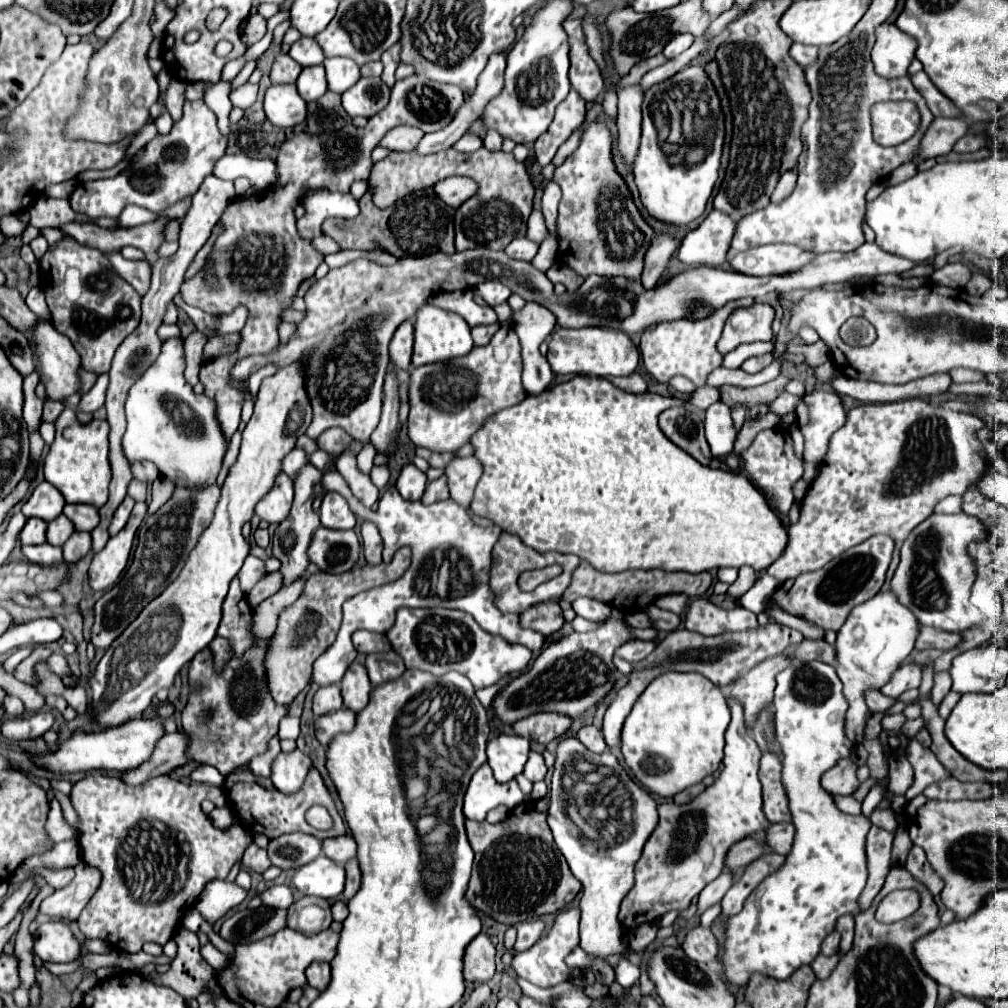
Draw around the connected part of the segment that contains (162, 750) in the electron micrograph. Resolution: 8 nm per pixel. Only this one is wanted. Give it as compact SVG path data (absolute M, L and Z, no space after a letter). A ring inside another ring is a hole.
M179 732L165 734L161 736L161 742L157 742L149 762L143 762L139 768L123 772L121 780L129 782L129 786L135 786L135 784L147 782L149 778L169 774L171 770L187 762L187 756L185 756L187 748L189 748L187 734L179 734Z

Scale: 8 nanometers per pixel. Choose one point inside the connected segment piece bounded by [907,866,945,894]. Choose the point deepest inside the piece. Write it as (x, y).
(928, 877)

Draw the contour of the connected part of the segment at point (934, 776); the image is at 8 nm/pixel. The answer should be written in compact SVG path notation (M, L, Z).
M911 738L909 746L905 750L905 756L913 764L914 770L914 782L911 788L907 790L907 794L905 794L907 800L921 794L929 784L951 778L951 774L937 762L937 758L931 754L931 750L923 748L915 738Z

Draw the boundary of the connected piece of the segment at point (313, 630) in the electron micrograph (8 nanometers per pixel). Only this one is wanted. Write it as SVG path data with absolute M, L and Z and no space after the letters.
M399 548L391 564L381 562L377 566L369 566L365 562L357 564L345 574L319 572L307 578L303 594L295 600L295 604L281 610L277 630L269 640L269 654L265 654L265 676L269 678L269 694L273 694L275 702L289 706L297 698L297 694L309 684L313 662L329 648L329 644L333 644L339 632L343 618L341 604L359 592L397 580L409 568L409 564L409 548Z

